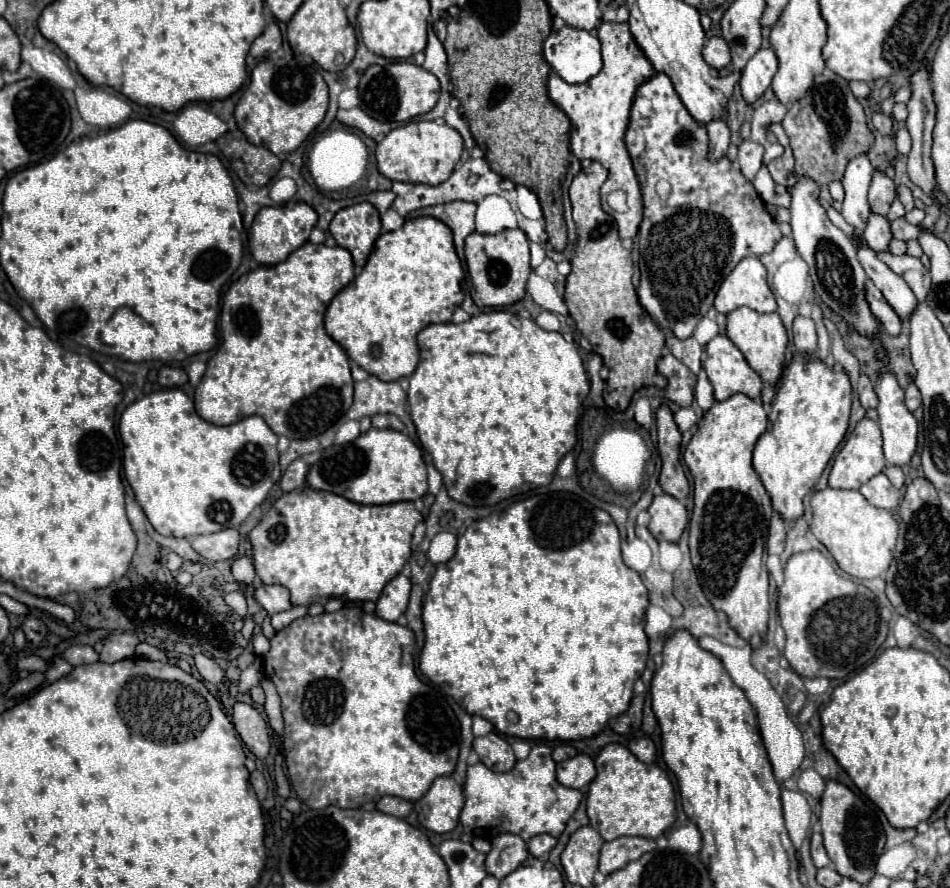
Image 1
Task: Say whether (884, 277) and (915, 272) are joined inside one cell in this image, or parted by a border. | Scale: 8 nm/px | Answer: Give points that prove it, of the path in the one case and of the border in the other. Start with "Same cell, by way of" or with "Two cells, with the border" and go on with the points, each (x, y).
Two cells, with the border (876, 252), (875, 255), (893, 273), (903, 277), (920, 302)

